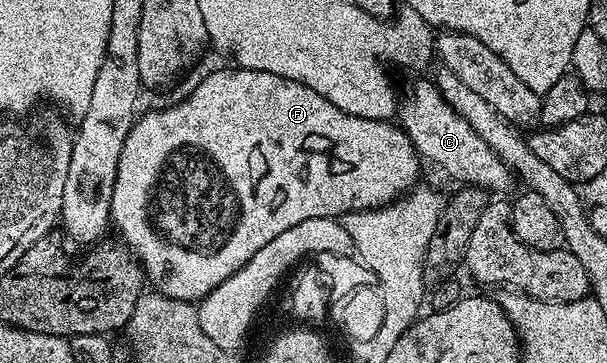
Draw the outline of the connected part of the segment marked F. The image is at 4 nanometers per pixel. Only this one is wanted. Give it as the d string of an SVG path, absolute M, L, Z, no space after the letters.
M239 65L233 66L233 71L212 71L181 103L173 107L164 107L161 111L148 111L139 116L133 123L126 141L122 145L122 155L118 157L116 180L112 190L111 226L120 230L120 239L137 261L144 268L147 282L155 290L161 291L171 299L181 299L190 304L204 299L226 277L230 277L262 245L274 241L278 233L298 225L302 221L310 221L310 217L326 217L335 219L349 215L351 211L374 211L387 207L403 193L410 191L420 175L422 160L417 155L410 137L395 122L382 119L367 119L354 117L350 113L342 113L338 105L330 105L326 97L314 93L306 85L298 81L290 81L286 77L278 77L278 73L262 73L254 69L246 69Z

